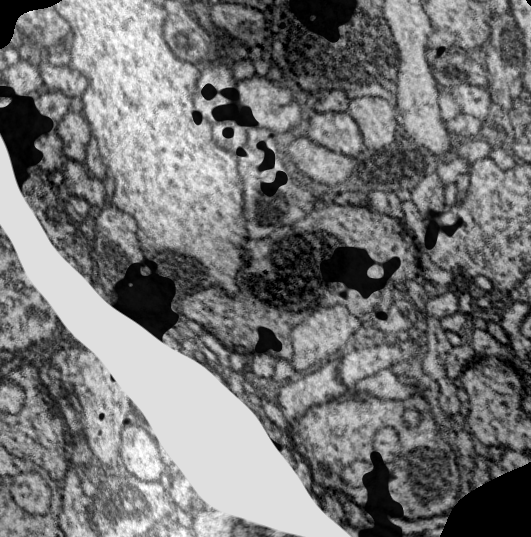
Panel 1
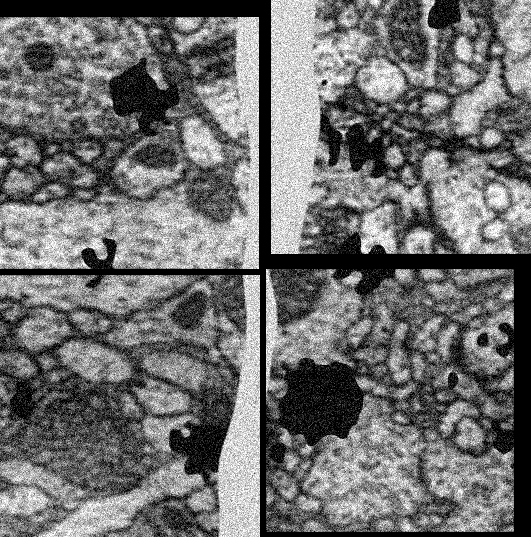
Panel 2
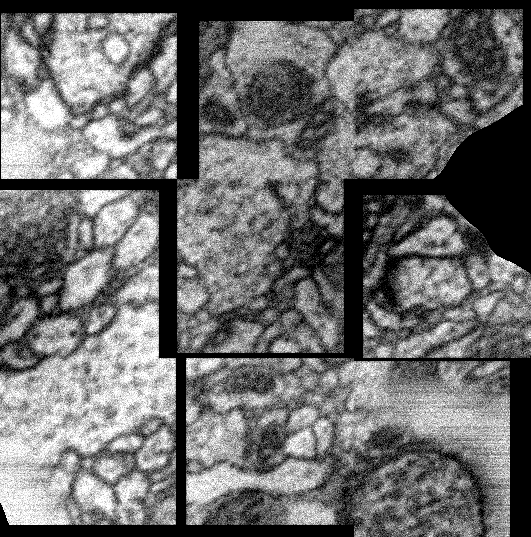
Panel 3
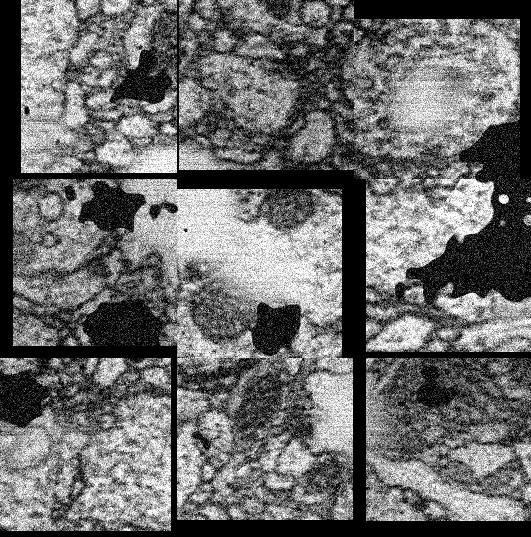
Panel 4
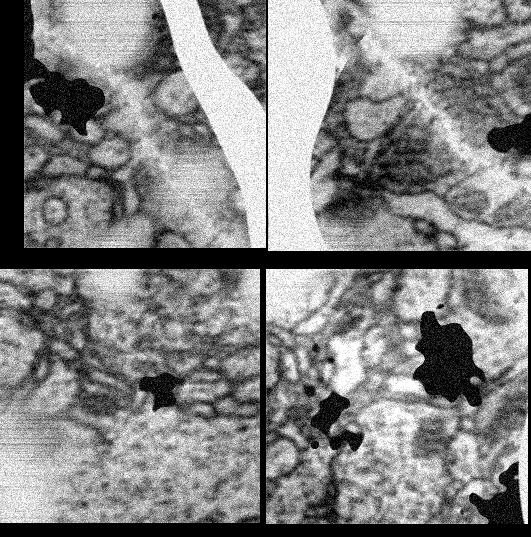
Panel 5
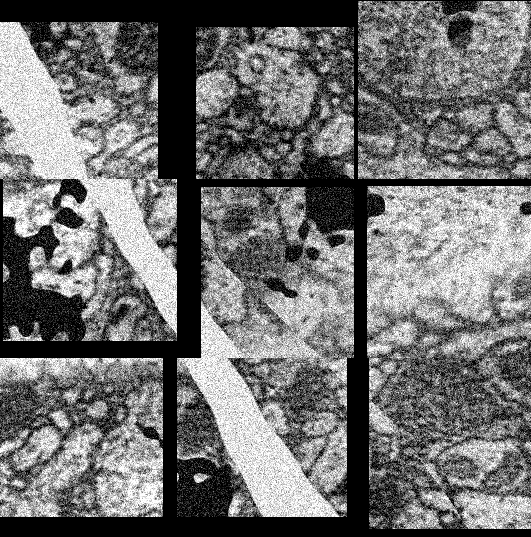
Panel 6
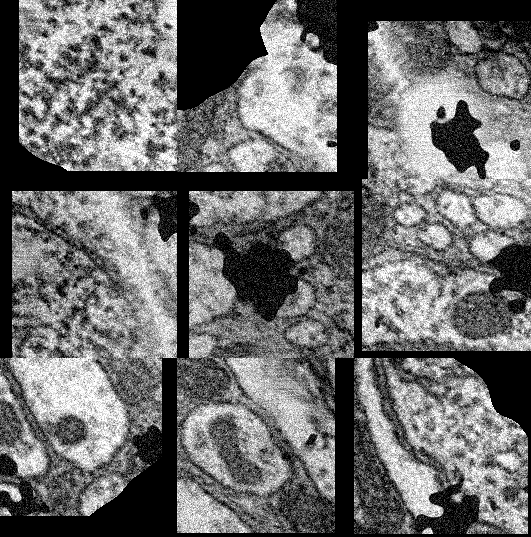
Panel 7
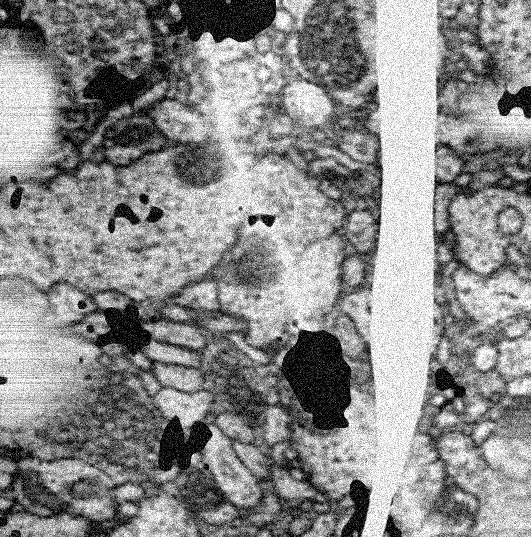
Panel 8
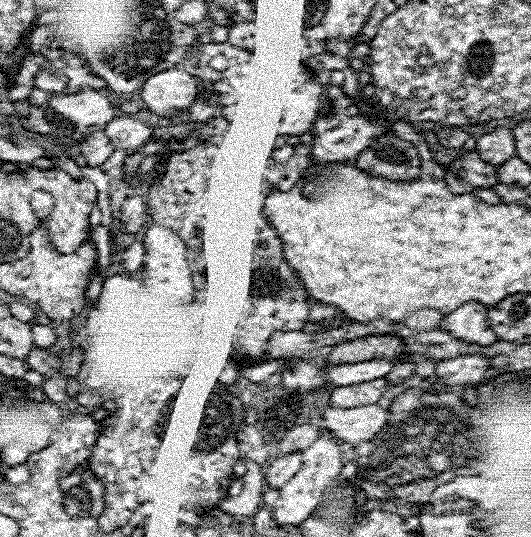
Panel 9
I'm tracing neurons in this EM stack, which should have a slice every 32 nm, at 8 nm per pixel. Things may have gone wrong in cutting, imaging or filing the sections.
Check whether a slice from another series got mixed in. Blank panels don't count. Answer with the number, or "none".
7

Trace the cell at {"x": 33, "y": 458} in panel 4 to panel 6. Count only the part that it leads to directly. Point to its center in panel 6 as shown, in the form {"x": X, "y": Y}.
{"x": 44, "y": 443}

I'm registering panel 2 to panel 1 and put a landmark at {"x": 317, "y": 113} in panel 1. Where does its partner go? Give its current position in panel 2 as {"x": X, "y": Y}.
{"x": 132, "y": 392}

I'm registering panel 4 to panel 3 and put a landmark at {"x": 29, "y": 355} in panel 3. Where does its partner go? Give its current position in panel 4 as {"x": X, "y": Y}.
{"x": 495, "y": 299}

